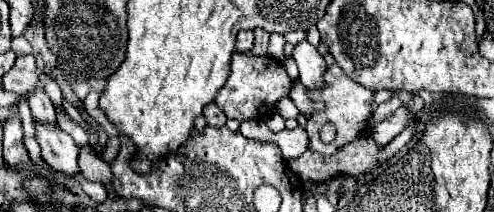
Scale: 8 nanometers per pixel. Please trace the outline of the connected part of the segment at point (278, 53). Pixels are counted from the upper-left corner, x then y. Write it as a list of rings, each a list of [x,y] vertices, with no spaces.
[[[270,35],[270,41],[268,41],[268,55],[278,59],[278,61],[284,61],[284,37],[282,35]]]

